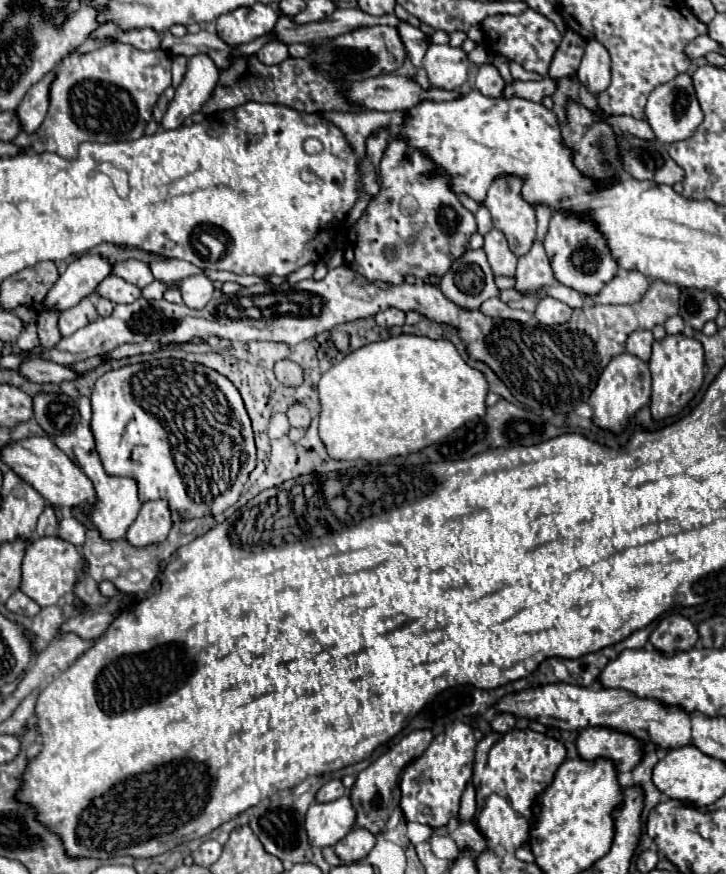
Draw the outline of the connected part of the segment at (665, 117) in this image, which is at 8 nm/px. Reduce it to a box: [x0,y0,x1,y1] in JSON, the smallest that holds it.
[645,73,703,143]

